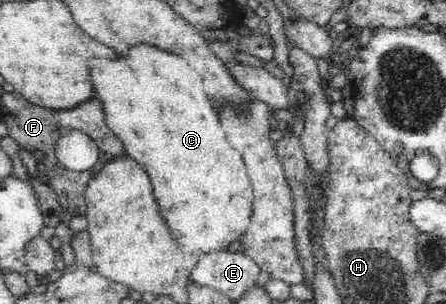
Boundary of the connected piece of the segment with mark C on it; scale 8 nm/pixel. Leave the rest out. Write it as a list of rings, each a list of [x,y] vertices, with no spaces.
[[[151,45],[134,47],[127,53],[117,52],[117,59],[95,57],[90,60],[94,97],[103,103],[105,124],[123,142],[126,155],[146,169],[155,187],[160,215],[169,225],[173,239],[195,237],[197,233],[209,231],[213,239],[209,253],[227,251],[229,245],[237,243],[248,231],[254,211],[254,194],[243,157],[227,141],[202,75],[174,53]]]

